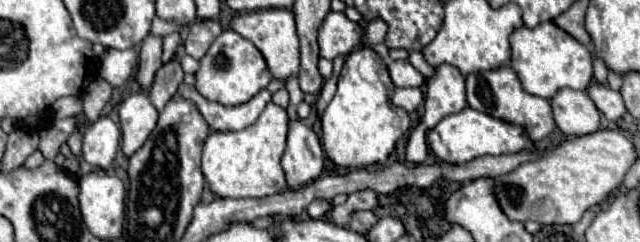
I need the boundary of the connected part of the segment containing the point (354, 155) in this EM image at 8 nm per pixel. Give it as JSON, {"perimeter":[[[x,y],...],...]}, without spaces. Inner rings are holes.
{"perimeter":[[[371,48],[353,50],[341,70],[337,92],[321,118],[323,148],[333,164],[343,168],[361,168],[387,162],[395,150],[395,144],[411,128],[409,116],[397,114],[397,110],[391,106],[391,94],[393,82],[383,58]]]}

